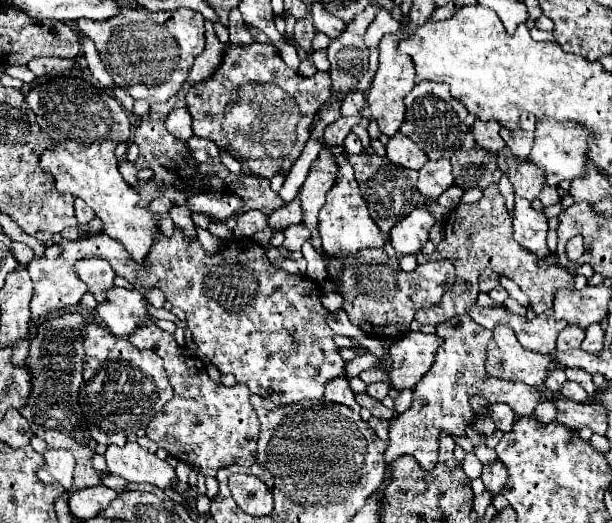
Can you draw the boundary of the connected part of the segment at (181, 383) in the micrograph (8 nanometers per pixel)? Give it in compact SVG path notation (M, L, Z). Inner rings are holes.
M152 321L136 327L128 339L136 349L152 349L158 357L162 357L174 389L174 399L166 403L164 409L148 423L146 435L178 461L200 467L206 477L216 477L218 469L230 465L250 467L256 459L260 423L248 401L248 387L244 383L234 387L214 383L206 375L204 361L198 359L190 349L180 347L172 333L158 329Z

